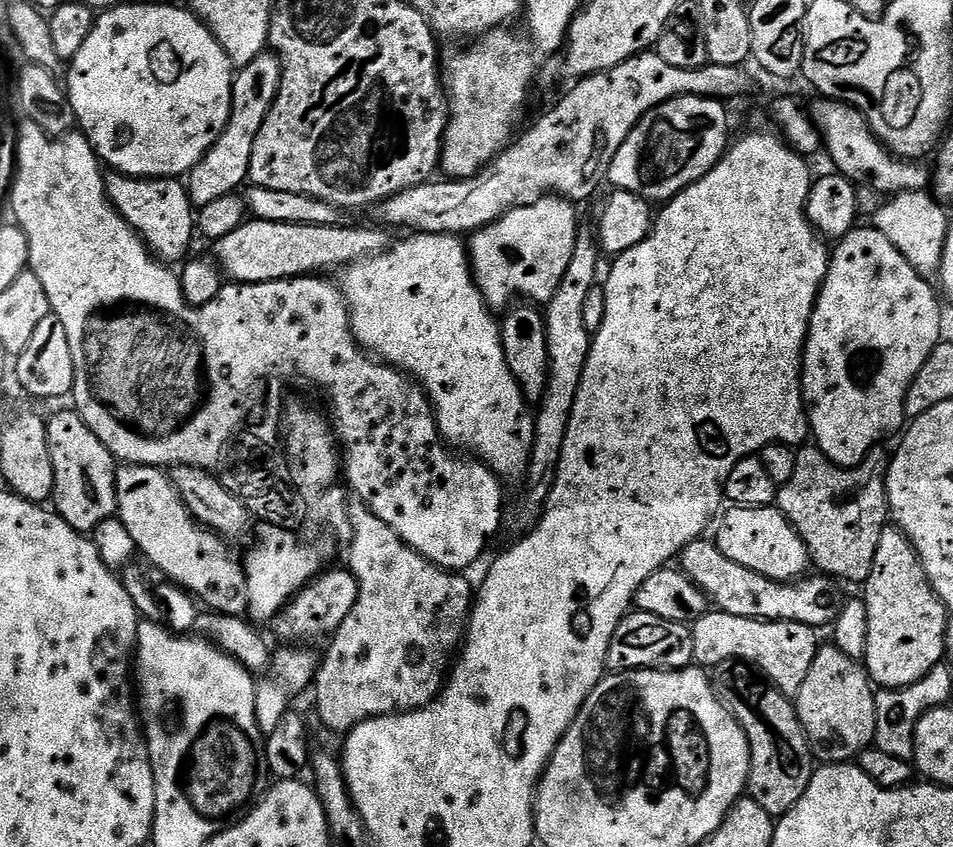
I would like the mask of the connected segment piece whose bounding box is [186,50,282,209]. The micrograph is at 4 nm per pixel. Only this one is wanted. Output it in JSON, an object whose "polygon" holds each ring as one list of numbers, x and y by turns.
{"polygon":[[266,50,258,54,252,62,246,62,235,73,232,81,232,109,226,122,226,130,210,146,208,153,200,159,186,177,188,197,197,209,206,206,206,202,214,202,217,198,233,195,240,183,248,180,250,154,254,154,254,138,258,138,258,130,262,130,262,122,266,122,266,114,274,106,274,98,278,98,282,66,275,52]]}

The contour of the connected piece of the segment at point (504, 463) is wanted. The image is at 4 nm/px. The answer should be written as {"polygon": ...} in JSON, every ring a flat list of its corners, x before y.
{"polygon":[[418,232,405,236,408,237,398,241,397,244,395,241,387,252,347,265,339,273,341,276,340,280,338,279,338,284,348,301,348,317,352,320,352,333,356,336,356,342,361,348,379,357,381,361,391,364,393,368,398,368,401,372,407,372,423,388,424,395,432,401,432,410,436,413,436,425,440,427,441,437,453,449,463,450,465,453,483,460,501,478,523,477,528,471,528,459,532,453,532,443,534,442,534,430,536,429,534,416,530,411,529,401,524,399,514,374,510,374,510,370,506,366,506,354,502,350,500,325,497,317,492,317,493,309,485,302,484,296,478,290,476,280,472,276,469,249,466,247,465,241,463,244,463,239,460,236,447,236,445,232,442,234]]}

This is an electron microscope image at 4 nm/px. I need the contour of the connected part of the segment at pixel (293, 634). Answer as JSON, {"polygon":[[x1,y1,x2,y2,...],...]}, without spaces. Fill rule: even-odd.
{"polygon":[[340,566,333,572,321,571,316,579,312,580,291,600,285,604,283,610,270,621,270,628,284,646,308,646,311,640,320,640,331,637,346,622,346,614,354,610,354,602,358,598,356,579,347,567]]}

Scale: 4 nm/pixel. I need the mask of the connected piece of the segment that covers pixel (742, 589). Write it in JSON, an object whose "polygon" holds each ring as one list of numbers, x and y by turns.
{"polygon":[[701,538,687,544,678,555,678,567,681,572,694,582,708,597,709,601,719,611,734,614,738,618,754,618,755,620,789,620,795,624,808,624,817,630,823,629,823,624,831,625,837,617,838,605,842,597,836,593,838,587,835,579,823,574,808,574,803,578,791,582,771,580,754,570,746,570,746,566,738,566,738,562,730,562,722,550,718,550,715,542,708,538]]}

